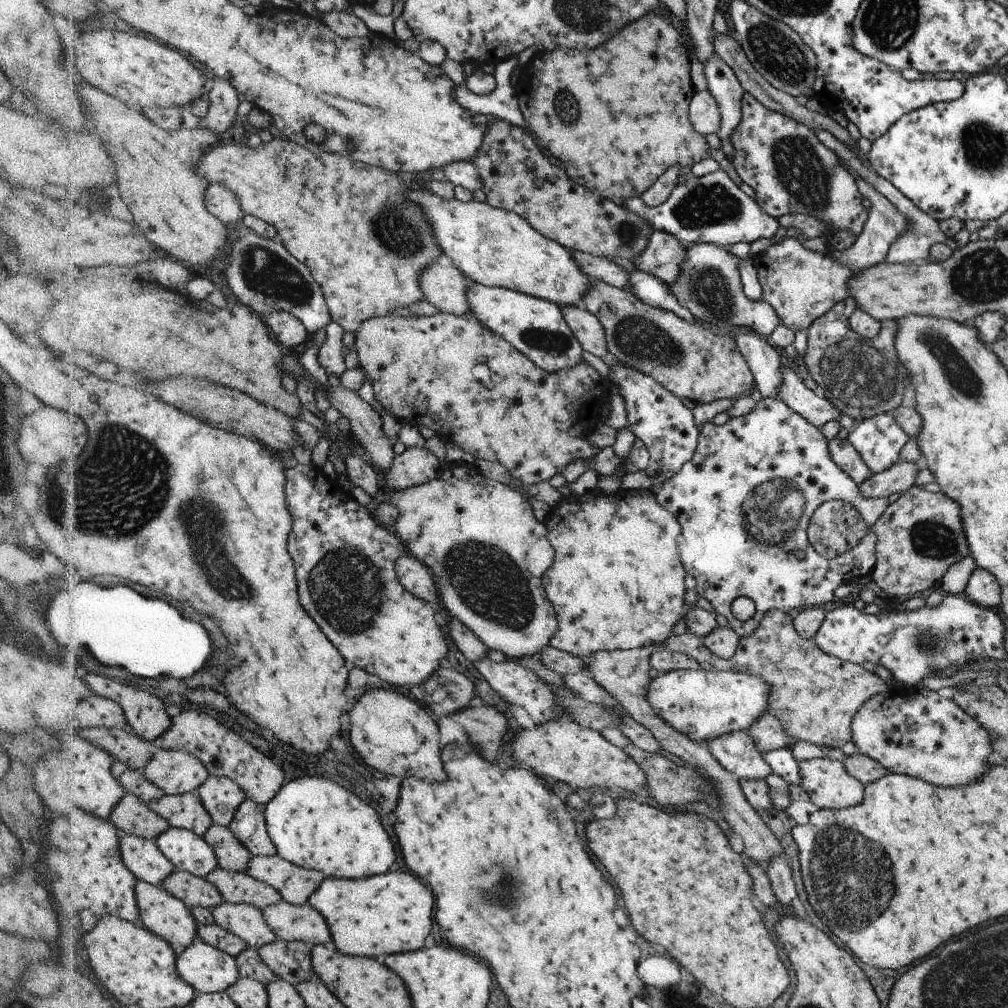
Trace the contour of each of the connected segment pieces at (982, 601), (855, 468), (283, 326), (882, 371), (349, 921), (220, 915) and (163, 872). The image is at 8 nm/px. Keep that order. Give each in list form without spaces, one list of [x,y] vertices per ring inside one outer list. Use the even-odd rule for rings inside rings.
[[[976,566],[964,593],[979,606],[998,610],[1001,604],[1001,590],[998,580],[988,570]]]
[[[847,439],[829,440],[829,454],[833,462],[840,466],[841,470],[844,470],[857,486],[872,475],[870,468],[862,460],[860,452]]]
[[[281,311],[272,313],[265,317],[271,333],[280,342],[287,351],[291,351],[296,346],[302,346],[311,335],[306,324],[292,314],[292,312]]]
[[[830,310],[808,329],[808,344],[804,360],[810,376],[816,381],[821,395],[841,414],[850,416],[857,423],[878,414],[891,413],[910,402],[912,392],[910,392],[910,382],[906,378],[908,372],[896,358],[896,342],[894,342],[894,334],[898,330],[896,322],[898,320],[883,321],[878,336],[863,341],[849,326],[849,319],[844,314],[835,314]]]
[[[391,869],[382,875],[358,879],[326,877],[309,902],[329,924],[334,946],[346,955],[376,959],[380,954],[386,954],[388,957],[390,954],[421,950],[425,948],[426,936],[432,930],[434,896],[416,876],[412,876],[404,870],[396,872],[396,870]]]
[[[225,903],[212,910],[216,923],[225,927],[226,930],[244,938],[251,947],[261,949],[268,946],[279,939],[278,934],[274,932],[274,928],[270,926],[270,922],[266,920],[265,910],[251,903]]]
[[[122,833],[122,857],[126,866],[150,884],[163,885],[177,871],[173,860],[164,854],[156,839]]]

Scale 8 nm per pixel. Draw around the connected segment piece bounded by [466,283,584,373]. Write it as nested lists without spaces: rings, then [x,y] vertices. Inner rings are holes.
[[[470,283],[468,304],[471,312],[490,330],[500,334],[530,361],[549,373],[570,370],[584,364],[582,346],[566,323],[562,307],[540,298],[504,287],[488,287]]]

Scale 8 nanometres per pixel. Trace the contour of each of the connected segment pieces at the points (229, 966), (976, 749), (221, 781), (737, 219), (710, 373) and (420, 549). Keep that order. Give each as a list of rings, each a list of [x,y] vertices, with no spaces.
[[[200,936],[193,946],[180,950],[178,970],[199,994],[228,991],[242,978],[238,957],[211,946]]]
[[[894,685],[891,689],[876,694],[873,698],[870,698],[868,702],[860,710],[858,710],[857,716],[853,720],[853,743],[856,746],[857,753],[870,756],[873,760],[880,762],[882,766],[889,771],[889,773],[896,773],[898,775],[907,775],[913,778],[921,779],[932,785],[939,785],[942,787],[958,787],[968,786],[968,784],[974,784],[984,772],[988,772],[988,768],[992,764],[988,763],[988,757],[995,751],[994,740],[990,738],[990,732],[982,727],[976,719],[972,718],[970,714],[967,714],[953,699],[944,699],[938,692],[927,690],[924,686],[919,687],[904,687]]]
[[[212,775],[200,790],[202,801],[216,825],[231,827],[242,804],[249,799],[246,790],[228,776]]]
[[[721,169],[702,177],[689,174],[676,184],[668,200],[656,208],[646,206],[637,198],[628,198],[621,206],[644,220],[650,220],[654,229],[672,234],[681,242],[712,243],[720,246],[747,242],[750,245],[760,238],[771,239],[781,233],[778,218],[762,211],[756,200],[739,191],[739,186]]]
[[[594,279],[579,305],[600,320],[609,352],[620,364],[652,376],[668,392],[691,406],[726,398],[734,401],[755,384],[753,371],[732,336],[717,334],[697,320],[690,324],[674,312],[649,306],[628,288],[620,289]]]
[[[445,462],[442,464],[440,472],[438,472],[438,478],[434,478],[434,480],[428,482],[428,484],[403,489],[402,491],[394,491],[390,504],[398,510],[398,518],[396,518],[392,530],[394,530],[398,538],[404,542],[407,553],[418,558],[418,560],[429,568],[429,572],[433,576],[437,588],[442,595],[441,603],[446,606],[454,618],[462,622],[469,630],[472,630],[472,632],[476,634],[476,637],[486,644],[488,649],[502,652],[506,656],[506,659],[516,660],[525,656],[538,656],[540,650],[550,644],[554,634],[556,634],[560,628],[560,623],[557,621],[557,614],[553,604],[546,594],[544,575],[548,572],[548,568],[551,568],[556,561],[556,551],[549,542],[549,538],[546,538],[546,528],[544,528],[544,524],[540,524],[540,522],[534,518],[530,500],[528,500],[524,494],[512,490],[512,488],[506,484],[501,484],[500,482],[496,482],[496,480],[486,478],[475,463],[452,464]]]

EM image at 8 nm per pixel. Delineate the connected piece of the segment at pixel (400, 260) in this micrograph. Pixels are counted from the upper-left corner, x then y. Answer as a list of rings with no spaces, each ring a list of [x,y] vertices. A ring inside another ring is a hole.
[[[287,136],[282,139],[273,138],[270,142],[263,142],[258,147],[251,145],[241,146],[240,144],[222,146],[219,144],[209,150],[206,156],[202,158],[198,172],[202,176],[206,176],[212,182],[212,185],[226,184],[226,186],[230,186],[232,192],[236,190],[238,198],[242,200],[242,206],[246,208],[247,215],[258,216],[278,228],[279,240],[298,260],[304,262],[314,272],[314,279],[317,280],[318,286],[322,286],[322,291],[325,292],[325,300],[329,306],[330,314],[332,314],[332,321],[336,322],[346,332],[356,334],[370,318],[390,316],[393,315],[392,312],[397,308],[410,308],[414,302],[426,301],[426,294],[422,294],[421,288],[422,272],[426,270],[426,266],[430,266],[430,264],[434,264],[440,259],[445,260],[442,246],[438,246],[438,238],[434,236],[434,228],[430,226],[426,214],[422,212],[418,202],[412,202],[408,198],[408,192],[415,189],[413,187],[415,184],[404,181],[396,172],[391,172],[372,164],[364,164],[364,162],[353,160],[350,156],[345,156],[344,154],[334,154],[334,152],[314,153],[310,148],[294,142]]]

